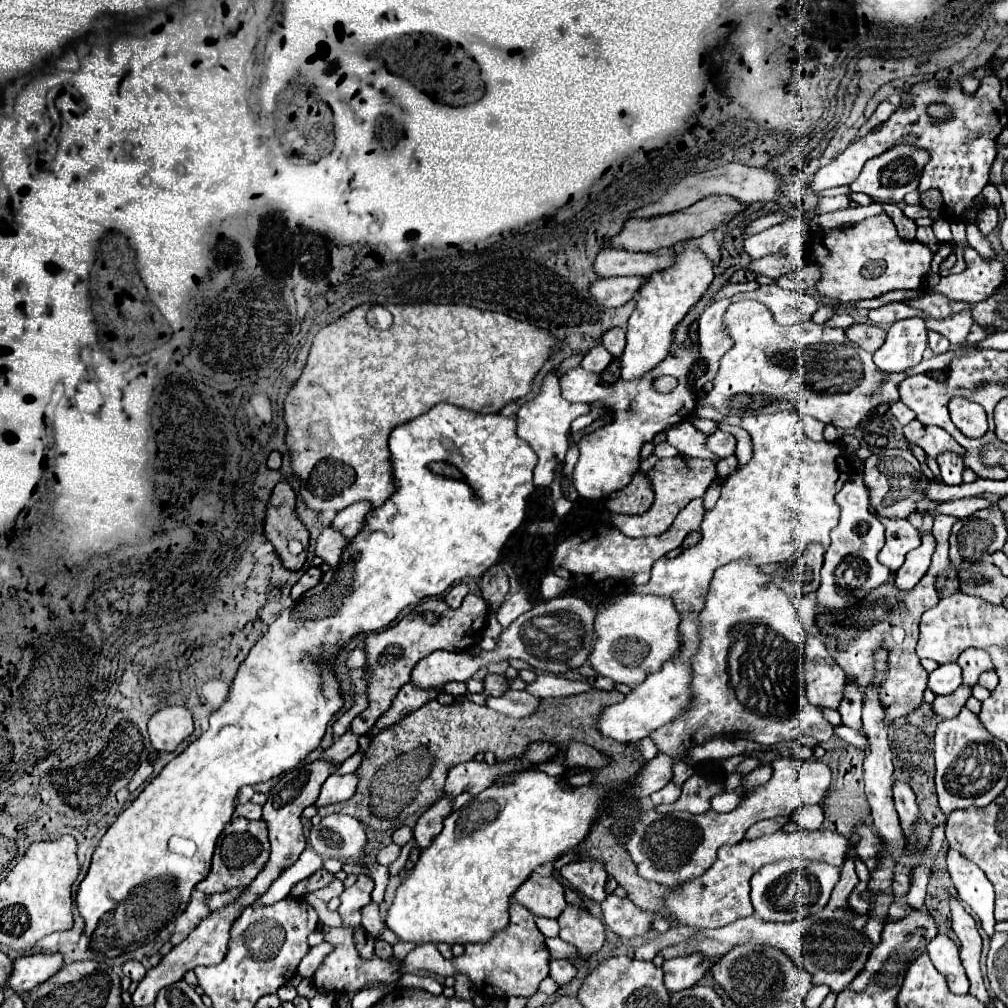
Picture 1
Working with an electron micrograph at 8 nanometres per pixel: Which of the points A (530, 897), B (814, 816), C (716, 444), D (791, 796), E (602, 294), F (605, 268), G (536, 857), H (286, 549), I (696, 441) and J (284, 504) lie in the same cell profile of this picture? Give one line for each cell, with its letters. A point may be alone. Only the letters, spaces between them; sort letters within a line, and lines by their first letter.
A
B
C
D
E
F
G
H J
I

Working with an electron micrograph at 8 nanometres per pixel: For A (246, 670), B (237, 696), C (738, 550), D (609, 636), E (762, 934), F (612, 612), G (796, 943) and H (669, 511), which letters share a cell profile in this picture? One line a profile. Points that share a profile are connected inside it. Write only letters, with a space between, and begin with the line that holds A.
A B
C
D F
E G
H

